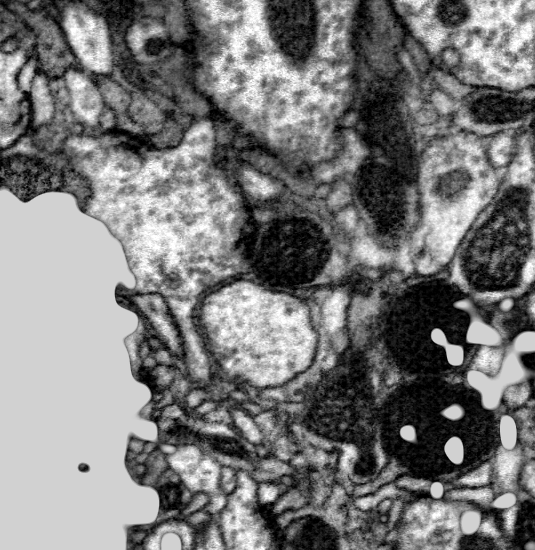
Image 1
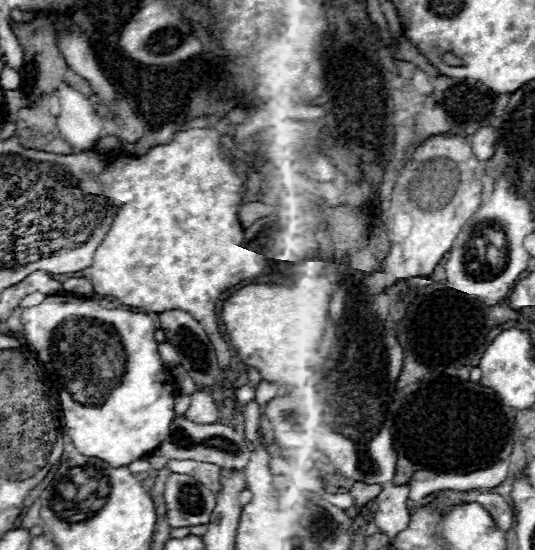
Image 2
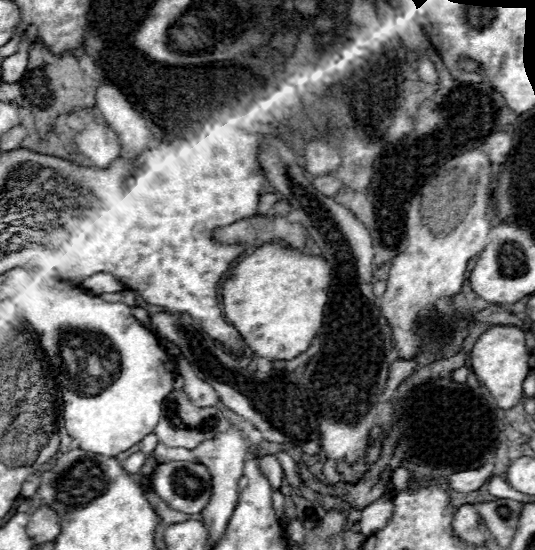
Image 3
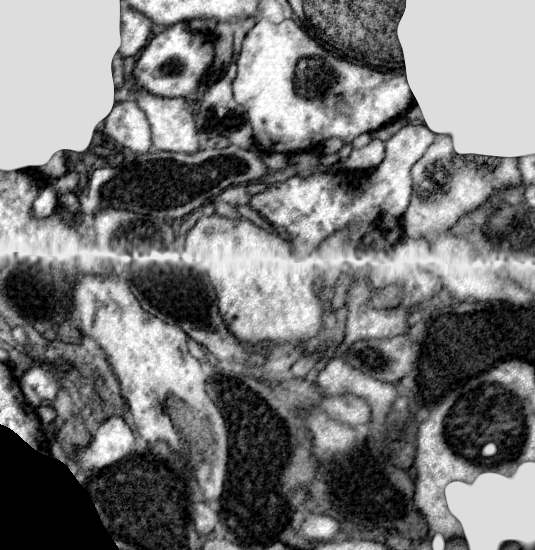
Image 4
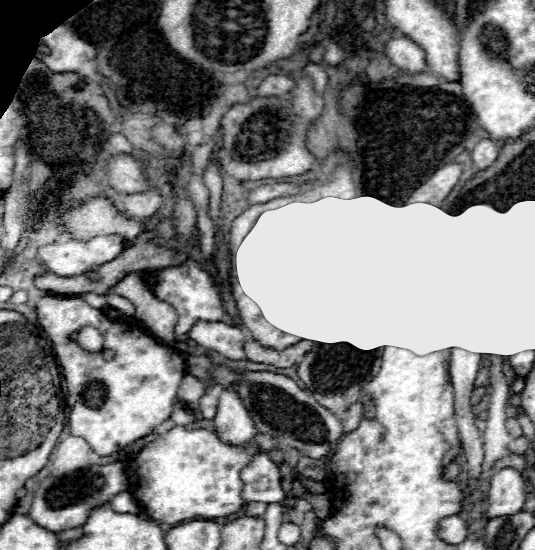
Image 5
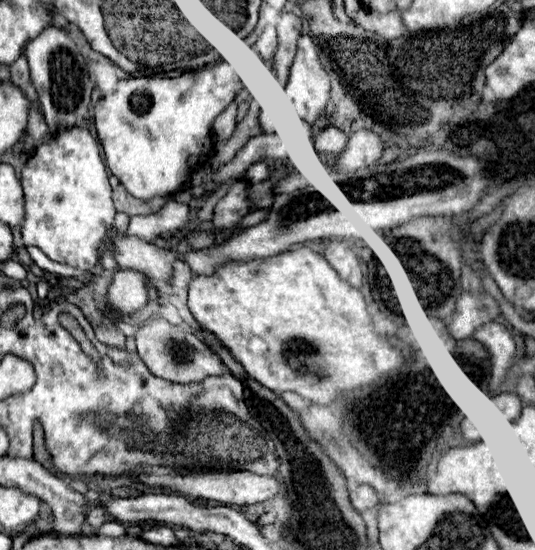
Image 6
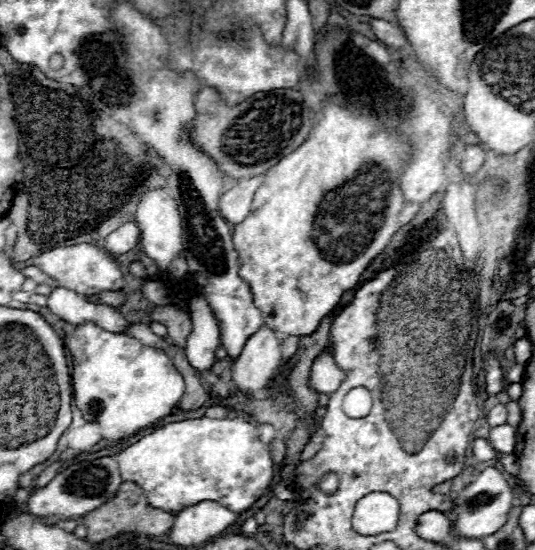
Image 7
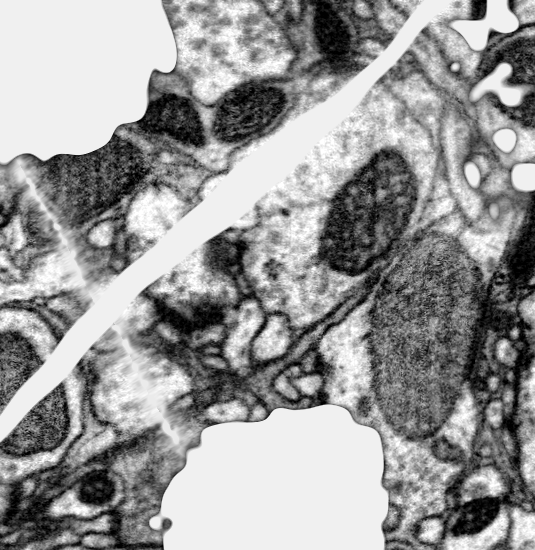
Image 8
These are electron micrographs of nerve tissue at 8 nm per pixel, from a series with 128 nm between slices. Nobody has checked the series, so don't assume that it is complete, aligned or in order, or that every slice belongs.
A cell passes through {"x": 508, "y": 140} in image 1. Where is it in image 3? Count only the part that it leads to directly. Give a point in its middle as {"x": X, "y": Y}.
{"x": 499, "y": 146}

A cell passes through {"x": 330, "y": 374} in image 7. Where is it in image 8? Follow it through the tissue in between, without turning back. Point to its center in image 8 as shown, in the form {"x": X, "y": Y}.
{"x": 310, "y": 385}

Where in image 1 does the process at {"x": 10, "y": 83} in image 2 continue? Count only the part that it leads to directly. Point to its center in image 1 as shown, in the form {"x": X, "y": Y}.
{"x": 42, "y": 103}

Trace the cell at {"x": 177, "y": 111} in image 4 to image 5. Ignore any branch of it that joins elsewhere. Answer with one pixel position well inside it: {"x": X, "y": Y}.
{"x": 232, "y": 423}

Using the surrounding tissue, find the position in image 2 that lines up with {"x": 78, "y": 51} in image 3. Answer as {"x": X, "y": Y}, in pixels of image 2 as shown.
{"x": 69, "y": 50}

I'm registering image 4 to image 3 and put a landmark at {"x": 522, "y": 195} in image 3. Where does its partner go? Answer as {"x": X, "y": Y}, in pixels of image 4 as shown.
{"x": 151, "y": 504}

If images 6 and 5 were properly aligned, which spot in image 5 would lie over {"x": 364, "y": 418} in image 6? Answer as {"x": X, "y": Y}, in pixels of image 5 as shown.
{"x": 398, "y": 162}

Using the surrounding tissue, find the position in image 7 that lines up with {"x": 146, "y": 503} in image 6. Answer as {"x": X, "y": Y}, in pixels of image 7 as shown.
{"x": 491, "y": 369}

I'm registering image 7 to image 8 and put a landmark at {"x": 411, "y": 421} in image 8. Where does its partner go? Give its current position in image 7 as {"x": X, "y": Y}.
{"x": 407, "y": 420}

